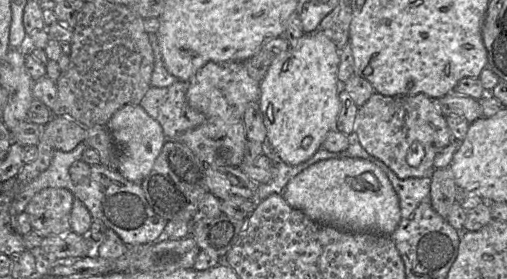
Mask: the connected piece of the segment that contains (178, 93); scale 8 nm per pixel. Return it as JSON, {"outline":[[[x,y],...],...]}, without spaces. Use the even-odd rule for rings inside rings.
{"outline":[[[181,80],[163,88],[151,86],[139,103],[160,123],[167,139],[176,138],[207,120],[203,113],[189,105],[187,90],[188,81]]]}

